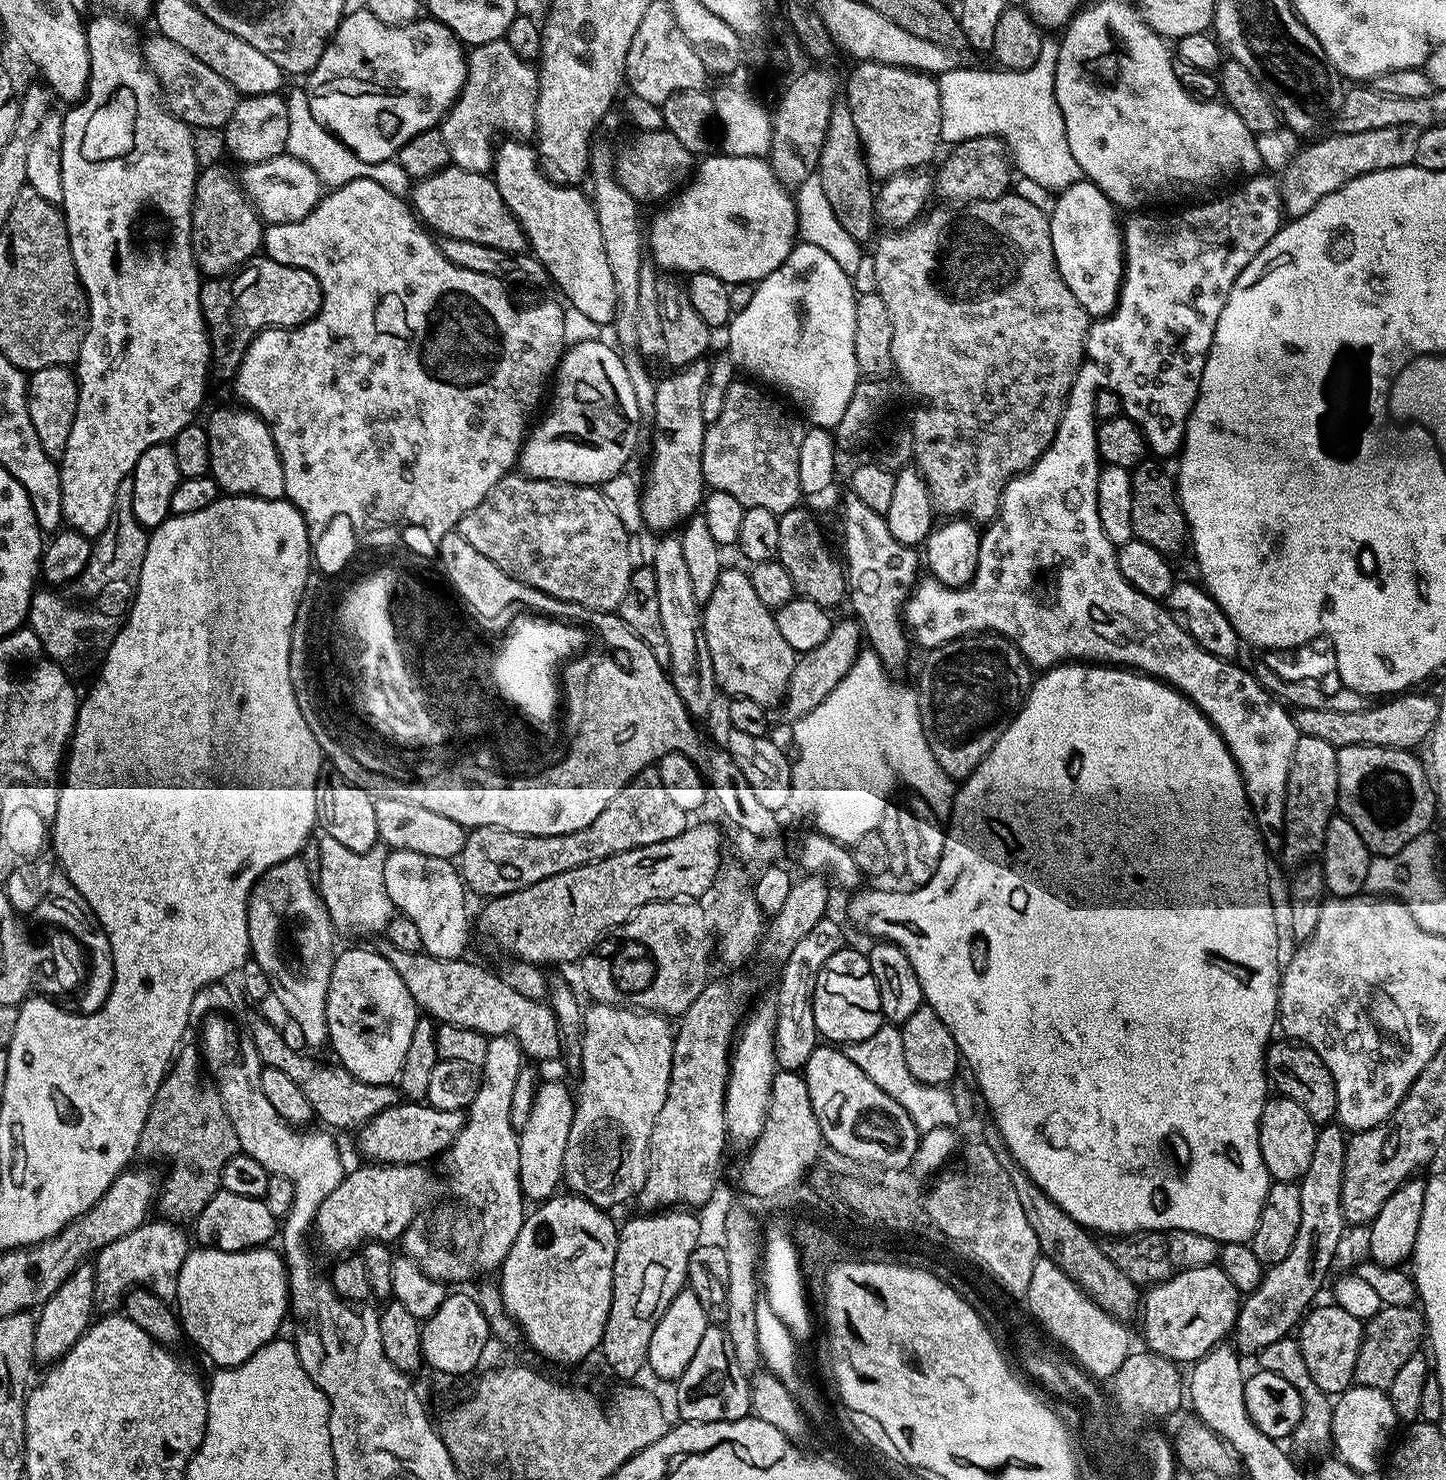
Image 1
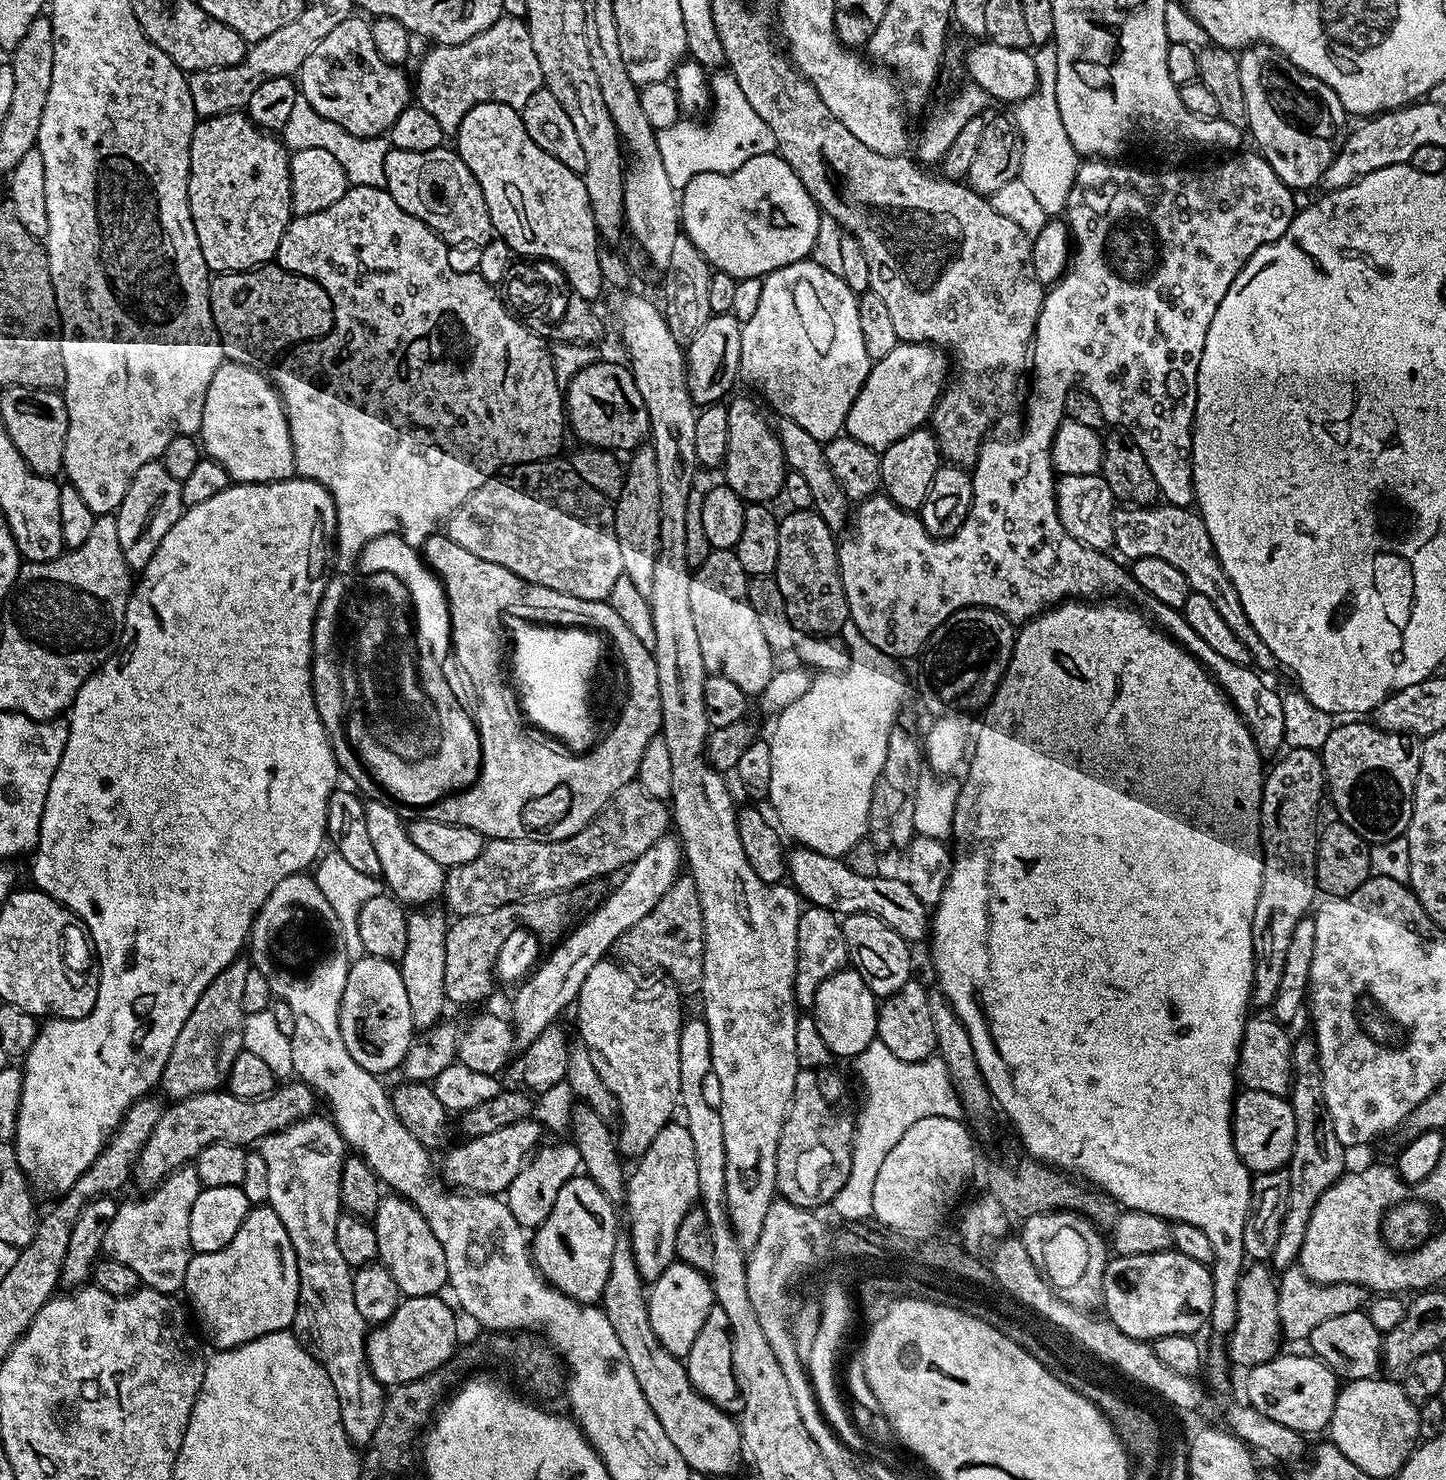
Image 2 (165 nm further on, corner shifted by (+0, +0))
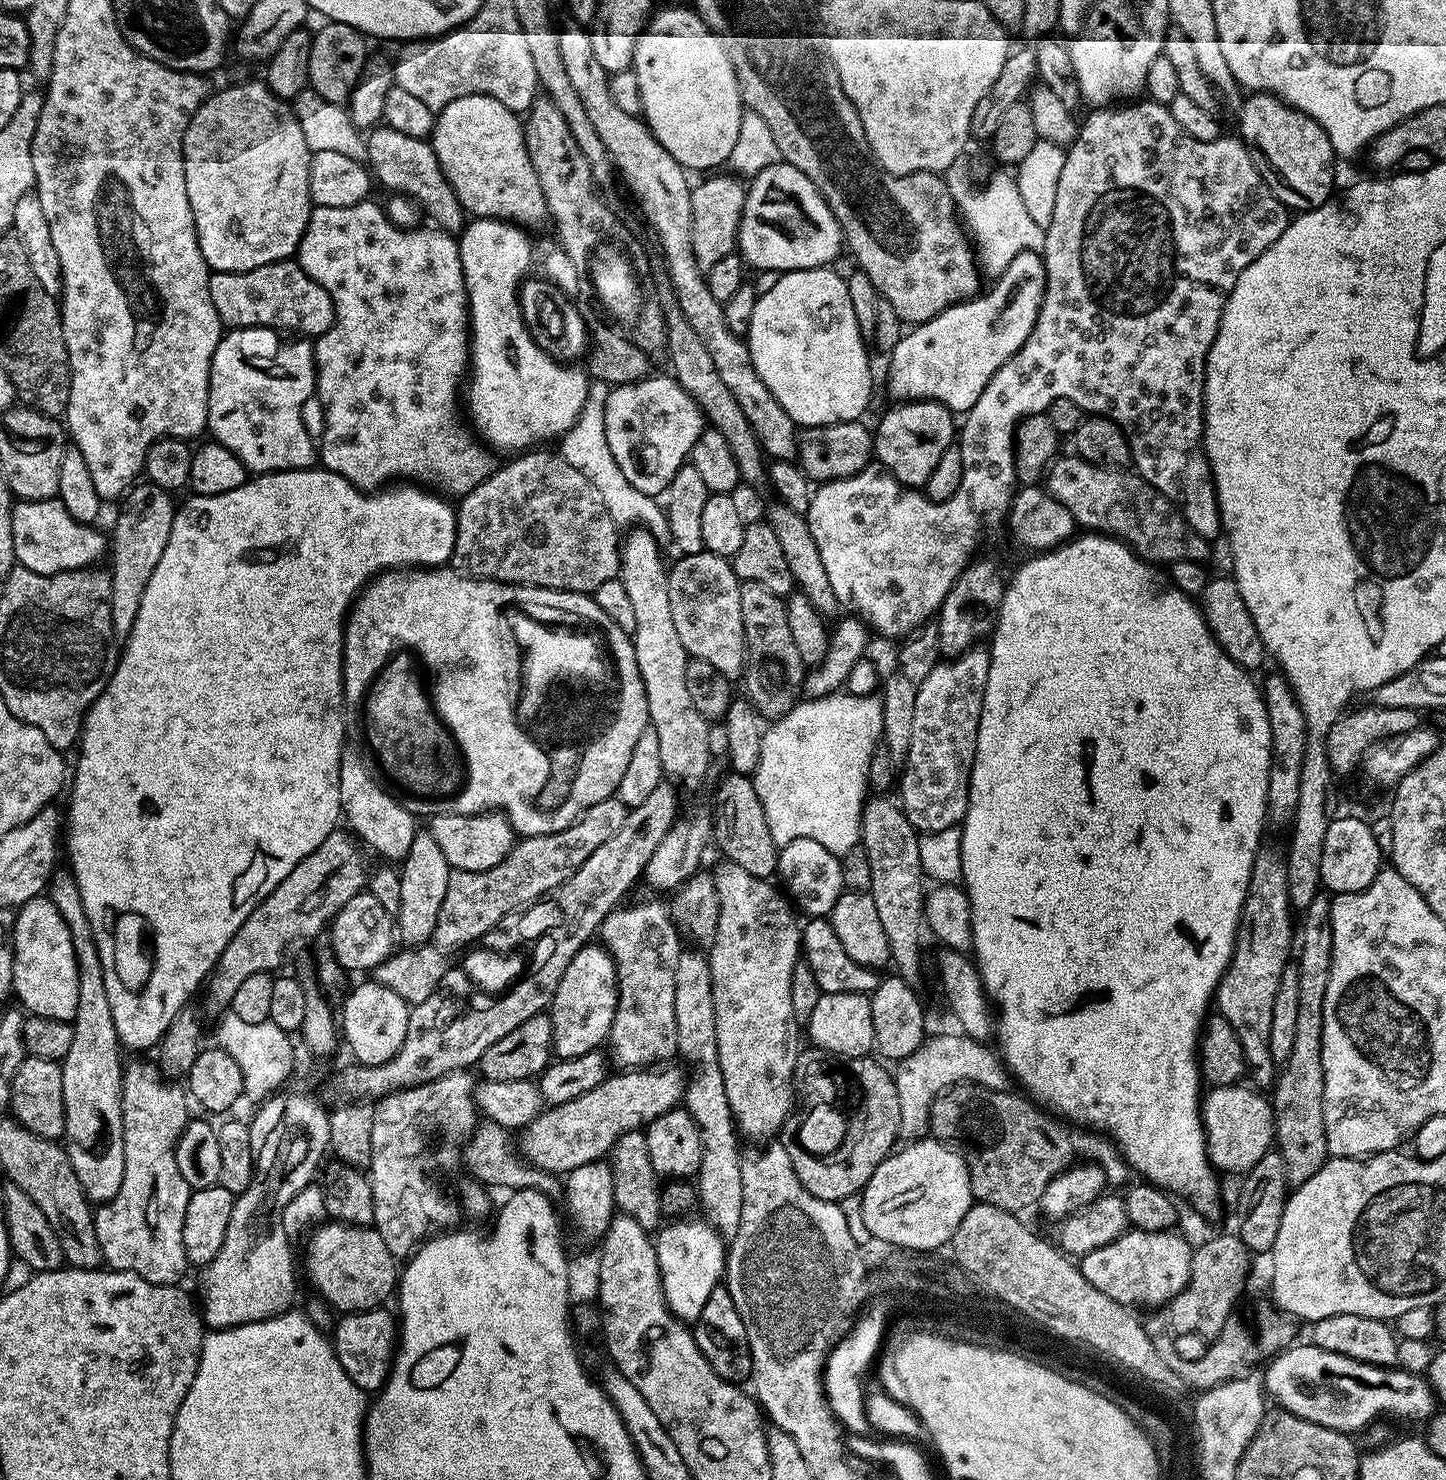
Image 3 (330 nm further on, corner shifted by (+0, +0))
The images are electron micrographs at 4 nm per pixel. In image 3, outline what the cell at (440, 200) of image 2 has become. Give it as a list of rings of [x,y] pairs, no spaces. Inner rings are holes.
[[[377,126],[367,133],[366,143],[368,155],[367,167],[387,191],[392,194],[409,196],[422,206],[425,217],[428,216],[435,227],[456,234],[466,223],[464,207],[458,202],[450,182],[446,182],[446,174],[442,174],[442,166],[438,166],[438,158],[434,154],[431,143],[427,139],[410,138],[410,134],[401,134],[399,130],[387,126]]]

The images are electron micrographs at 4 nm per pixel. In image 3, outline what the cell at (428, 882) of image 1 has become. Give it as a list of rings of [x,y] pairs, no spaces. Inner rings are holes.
[[[352,746],[345,747],[340,759],[340,769],[338,770],[338,790],[340,791],[340,807],[343,819],[348,820],[347,827],[365,845],[369,844],[380,856],[385,856],[385,861],[402,862],[410,850],[410,844],[414,842],[418,825],[411,811],[398,803],[389,794],[387,788],[381,781],[376,781],[372,777],[372,772],[368,769],[368,764],[364,761],[364,756],[358,749]]]

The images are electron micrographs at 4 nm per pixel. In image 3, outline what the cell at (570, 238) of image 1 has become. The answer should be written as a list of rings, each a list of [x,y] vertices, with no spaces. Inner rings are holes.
[[[454,98],[454,102],[439,109],[430,143],[442,174],[446,174],[446,182],[450,182],[465,213],[476,218],[506,220],[528,230],[549,219],[548,203],[524,145],[521,117],[502,106],[498,98]]]

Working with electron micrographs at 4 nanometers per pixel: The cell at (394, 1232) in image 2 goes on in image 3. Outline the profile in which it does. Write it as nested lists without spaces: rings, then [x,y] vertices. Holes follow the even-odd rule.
[[[461,1070],[459,1072],[451,1072],[442,1078],[434,1078],[425,1084],[419,1084],[413,1088],[399,1088],[397,1092],[392,1092],[388,1096],[381,1096],[374,1104],[374,1131],[371,1136],[371,1143],[373,1146],[372,1161],[370,1166],[366,1169],[366,1175],[372,1182],[372,1189],[374,1190],[374,1226],[378,1230],[378,1234],[382,1234],[382,1242],[386,1242],[386,1246],[390,1246],[390,1254],[397,1258],[407,1258],[424,1243],[426,1237],[429,1235],[430,1229],[428,1224],[444,1224],[440,1226],[448,1226],[451,1220],[456,1220],[462,1216],[462,1208],[455,1199],[452,1200],[448,1196],[443,1196],[434,1185],[428,1181],[428,1172],[432,1172],[435,1168],[460,1168],[462,1164],[462,1153],[472,1137],[472,1131],[476,1128],[478,1123],[478,1109],[476,1107],[475,1091],[477,1081],[472,1080],[473,1073],[468,1070]]]

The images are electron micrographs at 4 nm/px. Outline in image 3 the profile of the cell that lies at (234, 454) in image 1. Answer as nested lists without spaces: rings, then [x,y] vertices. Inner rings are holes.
[[[233,328],[225,331],[221,335],[218,346],[212,355],[212,365],[210,366],[210,378],[208,379],[208,427],[207,431],[222,446],[226,446],[248,467],[249,473],[263,474],[265,472],[295,472],[305,468],[313,467],[318,460],[318,448],[312,444],[312,436],[308,433],[308,428],[304,425],[304,403],[308,399],[313,399],[316,391],[316,354],[314,344],[308,338],[292,338],[289,344],[280,344],[276,348],[277,333],[271,328]]]

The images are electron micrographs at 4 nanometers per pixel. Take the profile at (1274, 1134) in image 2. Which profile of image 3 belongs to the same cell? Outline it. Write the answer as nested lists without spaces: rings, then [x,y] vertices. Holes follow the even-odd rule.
[[[1234,1083],[1221,1088],[1209,1087],[1202,1100],[1208,1161],[1213,1169],[1221,1173],[1247,1174],[1256,1165],[1258,1158],[1270,1151],[1276,1139],[1276,1116],[1272,1112],[1269,1097],[1259,1096],[1255,1087],[1240,1087],[1244,1086]]]

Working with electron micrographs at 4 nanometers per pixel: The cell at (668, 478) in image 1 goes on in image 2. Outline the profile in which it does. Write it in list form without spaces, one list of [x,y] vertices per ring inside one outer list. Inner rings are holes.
[[[717,312],[698,330],[693,340],[686,344],[688,389],[693,404],[707,406],[719,404],[733,391],[740,376],[742,362],[742,320],[732,312]]]

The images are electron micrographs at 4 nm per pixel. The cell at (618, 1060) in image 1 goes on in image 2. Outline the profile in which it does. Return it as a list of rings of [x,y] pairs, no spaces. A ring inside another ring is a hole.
[[[605,958],[586,974],[582,990],[574,1005],[576,1024],[580,1027],[579,1039],[586,1042],[590,1059],[598,1075],[610,1093],[618,1100],[620,1107],[618,1123],[618,1149],[621,1157],[638,1158],[658,1135],[658,1130],[673,1119],[672,1111],[677,1111],[680,1098],[680,1075],[678,1074],[678,1038],[680,1037],[680,999],[682,993],[671,980],[659,978],[653,984],[639,984],[623,963]]]

